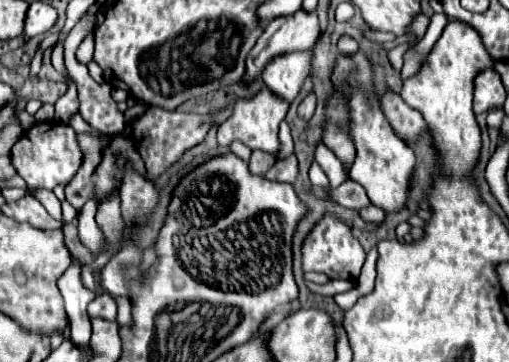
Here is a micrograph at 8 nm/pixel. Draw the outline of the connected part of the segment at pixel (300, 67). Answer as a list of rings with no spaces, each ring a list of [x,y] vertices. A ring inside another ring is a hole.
[[[309,51],[275,57],[263,71],[263,83],[277,97],[283,97],[283,101],[293,103],[309,73],[309,59]]]

